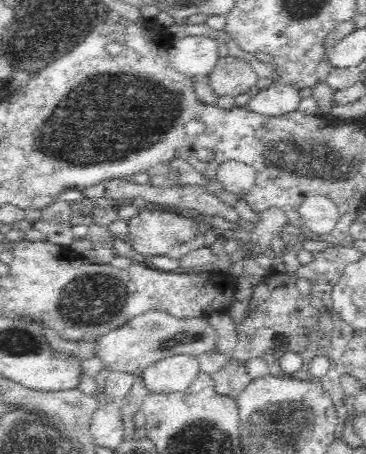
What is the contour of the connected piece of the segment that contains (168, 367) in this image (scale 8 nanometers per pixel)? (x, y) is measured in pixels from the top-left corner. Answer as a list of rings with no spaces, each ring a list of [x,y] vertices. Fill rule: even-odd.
[[[176,354],[149,365],[140,379],[149,393],[175,393],[184,392],[199,374],[197,357]]]

